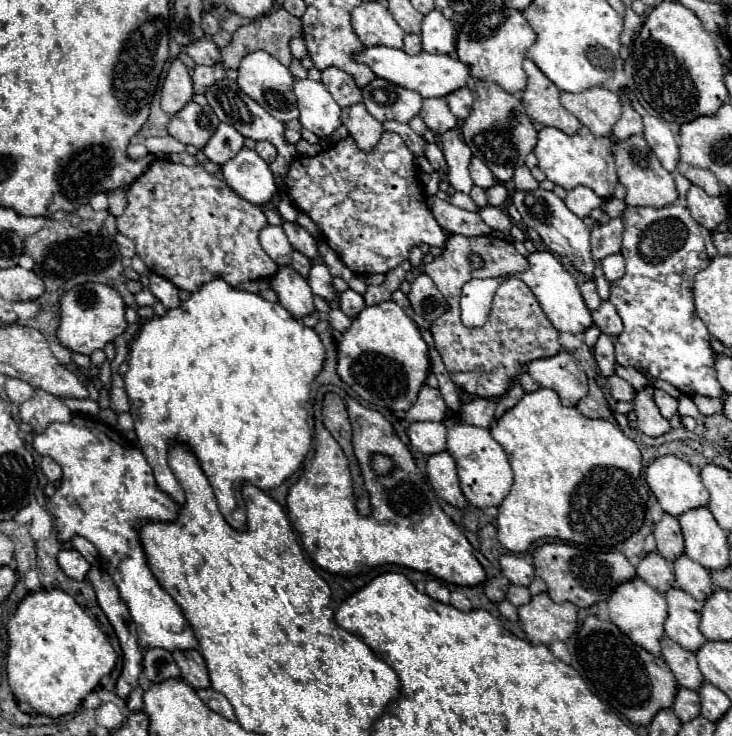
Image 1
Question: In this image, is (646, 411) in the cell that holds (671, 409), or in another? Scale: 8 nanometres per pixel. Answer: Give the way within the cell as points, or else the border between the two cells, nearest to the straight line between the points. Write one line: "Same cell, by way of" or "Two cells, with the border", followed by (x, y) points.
Two cells, with the border (654, 388), (654, 391), (652, 392), (652, 402), (655, 402), (655, 405), (659, 408), (660, 414), (663, 415), (665, 419), (669, 420)

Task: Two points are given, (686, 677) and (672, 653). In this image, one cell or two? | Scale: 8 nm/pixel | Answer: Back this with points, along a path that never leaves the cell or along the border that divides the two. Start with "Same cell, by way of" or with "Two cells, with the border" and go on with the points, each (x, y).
Same cell, by way of (681, 671)

